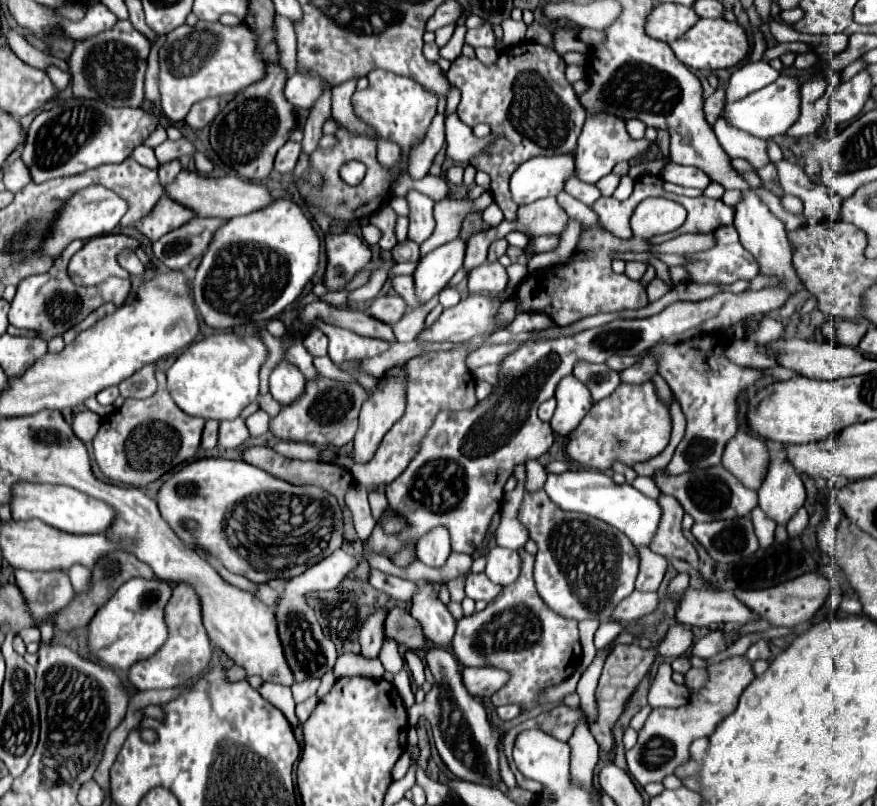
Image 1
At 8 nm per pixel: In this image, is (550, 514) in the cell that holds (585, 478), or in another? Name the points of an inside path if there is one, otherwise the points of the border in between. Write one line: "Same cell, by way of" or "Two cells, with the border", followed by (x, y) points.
Two cells, with the border (543, 488), (545, 494), (561, 510), (584, 514), (615, 527)

